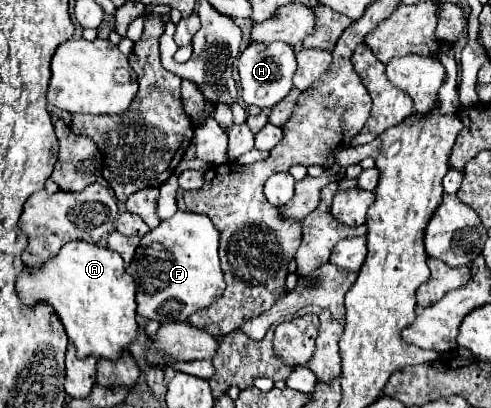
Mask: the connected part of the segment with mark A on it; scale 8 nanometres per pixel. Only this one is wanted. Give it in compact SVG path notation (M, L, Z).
M70 241L44 267L26 267L16 281L16 289L24 303L32 305L36 301L48 301L56 309L70 343L76 345L78 357L102 357L108 361L116 361L138 337L140 327L136 323L136 285L132 277L128 277L122 257L104 245Z

